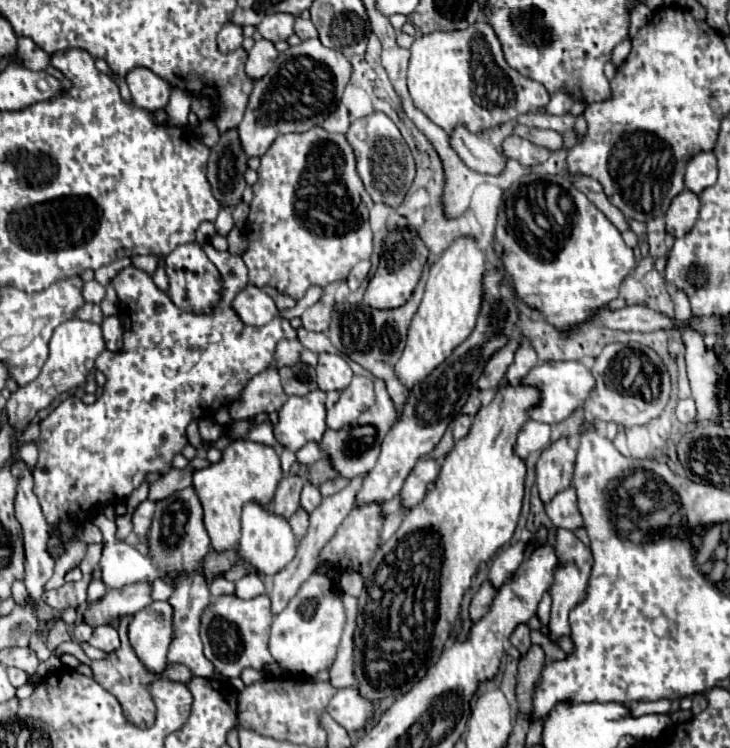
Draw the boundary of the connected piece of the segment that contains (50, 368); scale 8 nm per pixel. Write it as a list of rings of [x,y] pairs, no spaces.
[[[71,318],[63,324],[59,324],[51,336],[51,342],[49,342],[49,358],[41,370],[41,374],[25,384],[25,386],[19,386],[9,402],[7,402],[7,414],[9,414],[9,422],[11,426],[17,430],[17,434],[21,430],[25,430],[29,426],[29,422],[33,420],[33,416],[41,410],[41,408],[47,408],[53,398],[57,398],[59,394],[71,390],[71,388],[77,388],[79,384],[83,384],[87,380],[87,374],[93,370],[95,366],[95,358],[105,350],[105,342],[103,342],[103,334],[101,334],[101,326],[95,324],[95,322],[85,322],[85,320],[79,320],[79,318]]]

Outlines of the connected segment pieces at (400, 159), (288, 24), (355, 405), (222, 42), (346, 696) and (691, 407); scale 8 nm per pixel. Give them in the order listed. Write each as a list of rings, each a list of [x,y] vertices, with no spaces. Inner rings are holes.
[[[373,112],[369,116],[353,120],[345,136],[357,158],[357,172],[365,184],[365,190],[371,194],[373,202],[383,202],[393,208],[399,206],[399,202],[403,202],[415,178],[415,162],[395,122],[383,112]]]
[[[269,14],[263,18],[263,22],[257,26],[259,34],[271,42],[287,40],[293,34],[295,16],[291,14]]]
[[[353,376],[351,384],[341,392],[337,404],[327,410],[327,424],[333,430],[339,430],[357,420],[357,416],[367,410],[375,402],[373,394],[373,380],[365,376]]]
[[[227,22],[217,36],[217,44],[219,44],[221,52],[231,52],[231,50],[239,48],[241,42],[243,42],[243,28],[233,22]]]
[[[341,688],[329,702],[329,714],[347,732],[357,732],[363,730],[363,724],[375,712],[377,704],[363,700],[355,688]]]
[[[693,398],[679,400],[675,416],[677,416],[681,422],[691,422],[691,420],[695,418],[695,414],[697,414],[697,408],[695,408],[695,400],[693,400]]]

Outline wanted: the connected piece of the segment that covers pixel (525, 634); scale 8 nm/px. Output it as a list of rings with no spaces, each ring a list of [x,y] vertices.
[[[519,624],[519,626],[513,630],[513,634],[511,634],[511,644],[521,652],[521,656],[525,656],[527,650],[529,650],[529,646],[531,646],[529,632],[531,632],[531,628],[529,628],[527,624]]]

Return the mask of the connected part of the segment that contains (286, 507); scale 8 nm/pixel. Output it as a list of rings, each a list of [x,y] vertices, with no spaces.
[[[283,476],[273,498],[273,510],[277,514],[283,514],[289,518],[297,508],[299,508],[299,494],[303,488],[303,478],[301,476]]]

